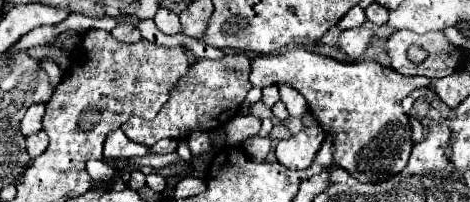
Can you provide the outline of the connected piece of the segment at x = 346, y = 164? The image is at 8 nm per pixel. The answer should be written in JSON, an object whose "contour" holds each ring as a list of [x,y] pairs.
{"contour":[[[289,49],[253,59],[249,81],[253,87],[279,85],[283,81],[293,85],[307,99],[309,111],[323,131],[329,131],[335,165],[349,171],[357,181],[379,183],[407,165],[413,141],[401,101],[413,89],[427,87],[427,77],[405,77],[371,59],[341,63],[305,49]]]}

